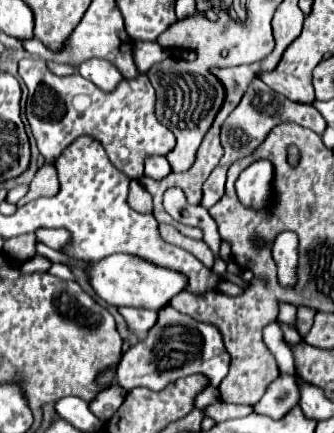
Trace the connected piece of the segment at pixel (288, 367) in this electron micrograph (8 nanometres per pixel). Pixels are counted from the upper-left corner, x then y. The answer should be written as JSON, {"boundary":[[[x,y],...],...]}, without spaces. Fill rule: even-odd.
{"boundary":[[[275,322],[267,324],[263,328],[263,342],[267,344],[267,348],[271,350],[275,357],[279,372],[281,374],[295,374],[295,366],[293,366],[293,360],[291,360],[291,350],[287,348],[287,344],[283,340],[283,332]]]}

